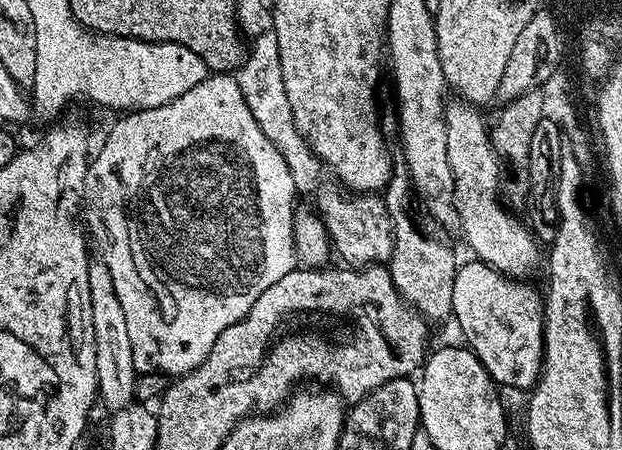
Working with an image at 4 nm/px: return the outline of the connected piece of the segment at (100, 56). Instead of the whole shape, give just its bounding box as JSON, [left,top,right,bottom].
[32,16,208,119]

